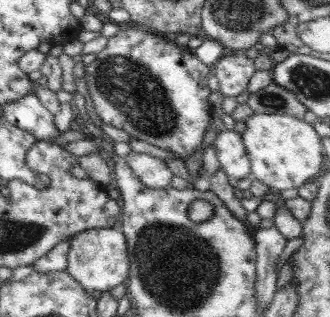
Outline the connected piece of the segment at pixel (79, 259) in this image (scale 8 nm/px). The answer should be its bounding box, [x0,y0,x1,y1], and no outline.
[65,227,128,292]

